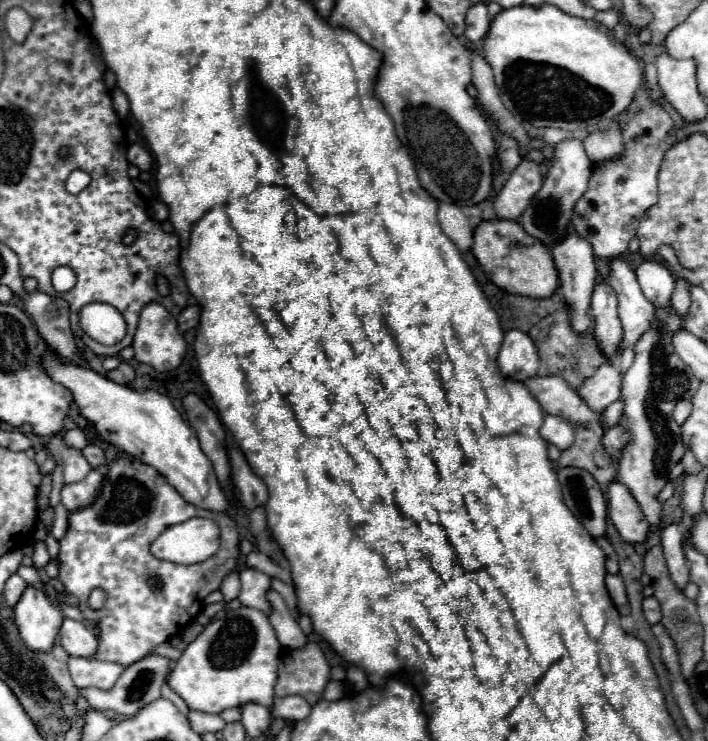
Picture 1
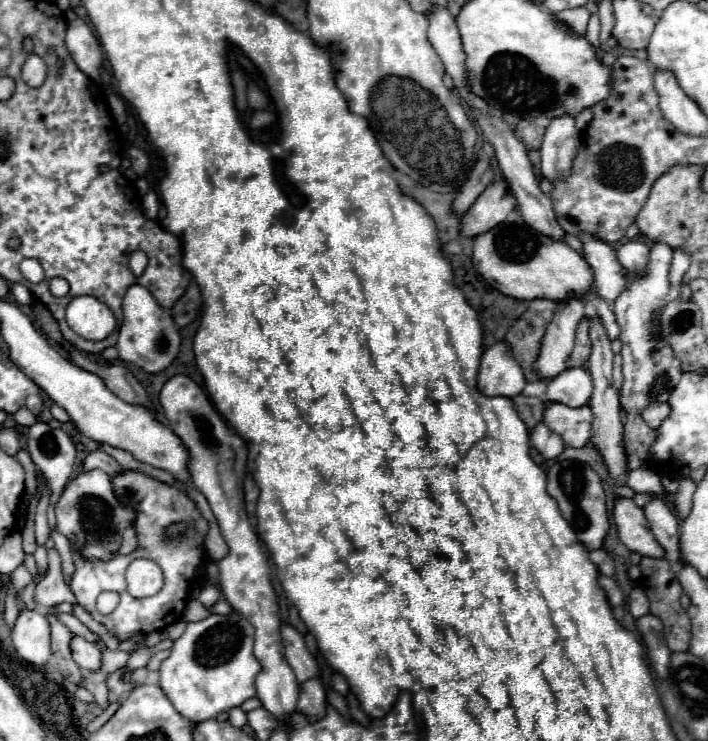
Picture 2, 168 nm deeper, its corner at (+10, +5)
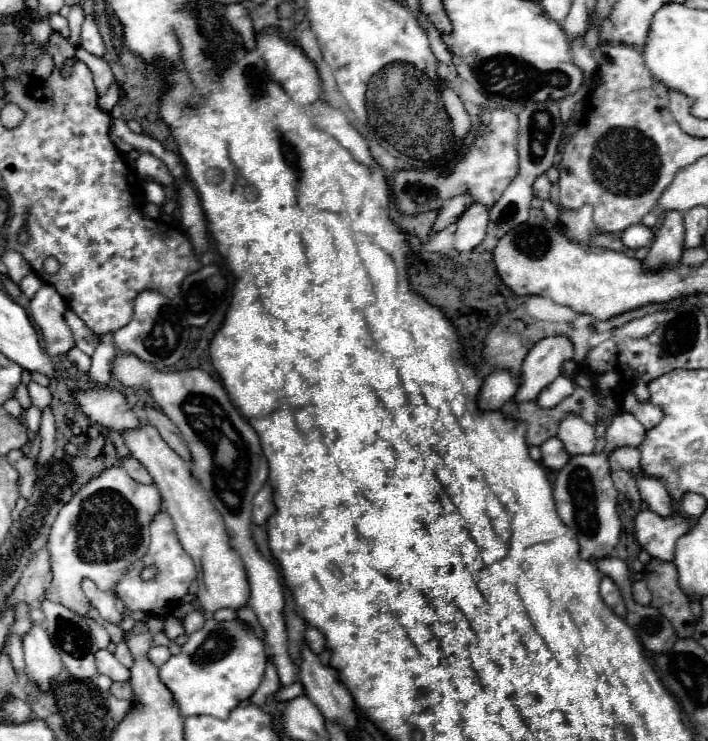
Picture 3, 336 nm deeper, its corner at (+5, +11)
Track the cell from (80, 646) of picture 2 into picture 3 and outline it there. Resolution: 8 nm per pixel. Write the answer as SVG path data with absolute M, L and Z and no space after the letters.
M97 650L95 652L95 662L99 674L109 676L113 682L125 682L131 678L131 672L117 662L117 658L109 650Z

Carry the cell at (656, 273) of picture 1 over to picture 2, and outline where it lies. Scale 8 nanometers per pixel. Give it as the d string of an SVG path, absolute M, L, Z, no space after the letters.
M628 240L616 250L616 254L626 270L642 270L642 266L646 266L646 254L650 254L650 248L642 240Z

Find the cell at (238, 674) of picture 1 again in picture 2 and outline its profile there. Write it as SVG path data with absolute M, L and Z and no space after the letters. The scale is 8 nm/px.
M238 612L230 616L210 614L200 622L188 622L186 632L174 642L170 656L160 664L160 688L188 722L198 724L204 720L212 720L220 712L228 712L230 708L240 706L244 700L256 696L254 680L260 672L260 662L256 660L252 646L254 646L254 628Z

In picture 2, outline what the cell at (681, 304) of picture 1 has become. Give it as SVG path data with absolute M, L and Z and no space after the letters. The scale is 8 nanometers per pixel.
M676 248L676 250L674 250L672 268L670 268L670 284L672 284L672 286L680 286L682 276L684 276L684 272L688 270L688 266L690 266L690 254L684 252L684 250L680 250L680 248Z

